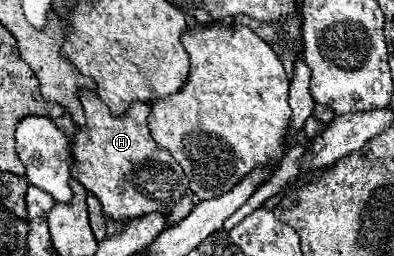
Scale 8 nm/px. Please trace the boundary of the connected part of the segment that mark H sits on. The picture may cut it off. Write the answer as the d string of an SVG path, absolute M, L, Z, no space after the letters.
M79 92L83 110L85 110L85 118L87 124L85 128L75 132L73 138L73 152L75 152L75 166L71 170L73 178L79 180L89 192L93 192L101 206L103 206L103 214L111 220L117 222L125 222L125 220L133 220L139 216L147 216L155 210L163 212L167 216L169 226L179 224L185 216L189 216L189 212L193 210L193 192L187 184L187 176L183 174L181 166L171 158L169 152L159 150L155 140L151 138L151 130L149 130L149 114L151 114L151 106L143 104L143 102L135 102L125 118L113 118L107 104L99 100L99 96L95 92Z

